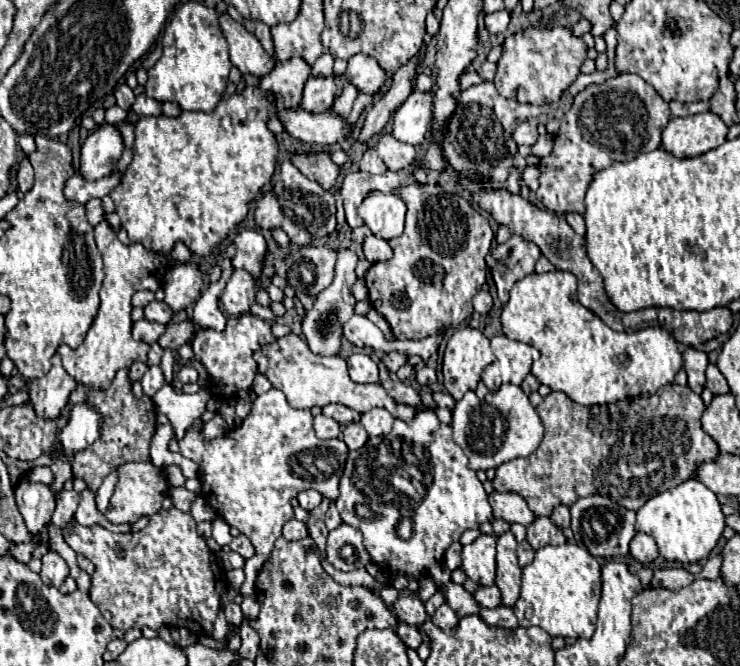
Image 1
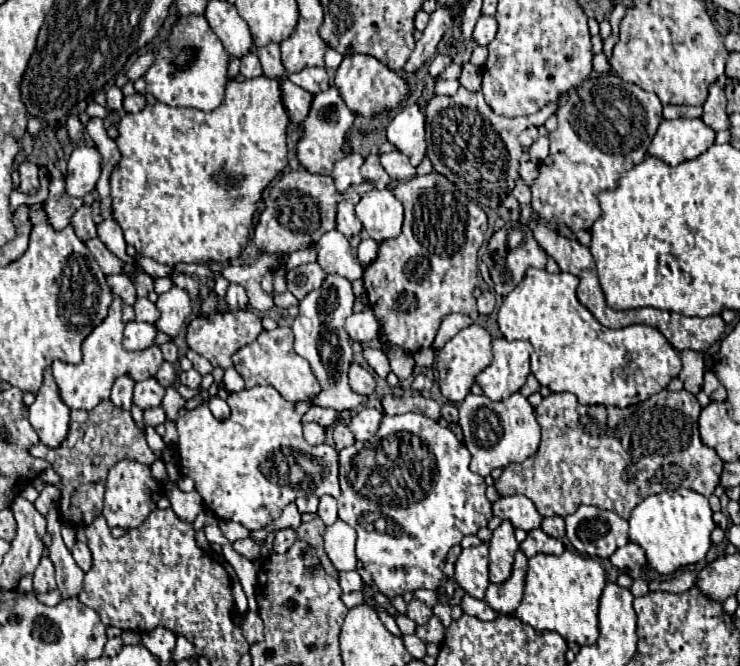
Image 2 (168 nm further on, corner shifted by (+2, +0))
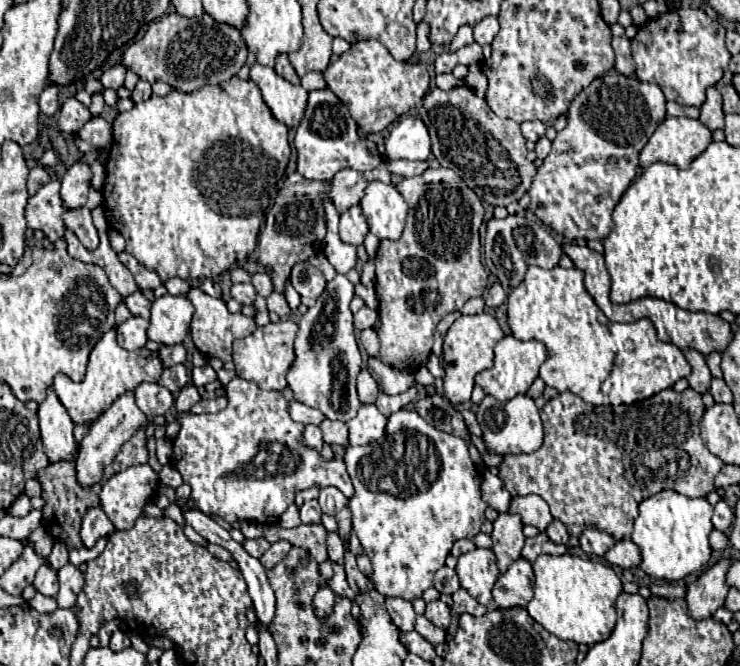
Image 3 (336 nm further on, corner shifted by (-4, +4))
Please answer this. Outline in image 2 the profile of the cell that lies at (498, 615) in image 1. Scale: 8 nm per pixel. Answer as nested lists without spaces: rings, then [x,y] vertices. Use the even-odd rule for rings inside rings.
[[[462,596],[462,602],[460,602],[460,608],[464,614],[468,616],[474,616],[478,620],[494,620],[498,614],[484,602],[484,600],[476,600],[472,596]]]

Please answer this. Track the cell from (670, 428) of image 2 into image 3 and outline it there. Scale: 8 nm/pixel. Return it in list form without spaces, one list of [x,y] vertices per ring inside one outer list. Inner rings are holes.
[[[668,388],[622,408],[596,408],[572,392],[562,392],[540,410],[544,422],[542,448],[532,454],[504,456],[498,476],[512,496],[542,496],[552,516],[568,528],[570,536],[578,538],[588,524],[596,524],[616,540],[624,540],[632,534],[638,504],[644,498],[660,490],[676,490],[696,498],[708,496],[716,488],[714,478],[724,462],[700,438],[702,414],[702,396],[692,388],[684,392]],[[694,448],[696,474],[680,476],[678,462],[684,454],[690,456]]]

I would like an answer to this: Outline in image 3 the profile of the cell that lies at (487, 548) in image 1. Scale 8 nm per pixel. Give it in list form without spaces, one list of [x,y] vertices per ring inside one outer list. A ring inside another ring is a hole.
[[[476,548],[466,552],[458,558],[456,570],[460,576],[460,586],[486,606],[492,600],[492,586],[500,574],[494,552],[490,548]]]

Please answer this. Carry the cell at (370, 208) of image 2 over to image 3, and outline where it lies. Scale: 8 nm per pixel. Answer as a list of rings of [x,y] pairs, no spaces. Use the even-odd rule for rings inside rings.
[[[370,182],[364,190],[364,198],[360,200],[362,212],[368,220],[370,232],[384,240],[398,240],[408,214],[408,205],[402,194],[384,182]]]

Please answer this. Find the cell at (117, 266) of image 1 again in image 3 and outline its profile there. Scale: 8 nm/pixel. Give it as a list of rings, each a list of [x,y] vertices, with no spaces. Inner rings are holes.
[[[114,326],[92,348],[84,380],[74,382],[66,374],[58,374],[54,378],[54,392],[60,398],[60,402],[66,406],[70,418],[76,424],[90,422],[96,416],[100,416],[100,412],[108,410],[112,406],[112,402],[122,392],[134,390],[142,382],[158,382],[162,370],[164,370],[164,364],[162,364],[162,358],[158,356],[158,352],[152,352],[152,350],[134,350],[134,352],[130,352],[130,350],[124,350],[122,346],[118,346],[116,326]]]

